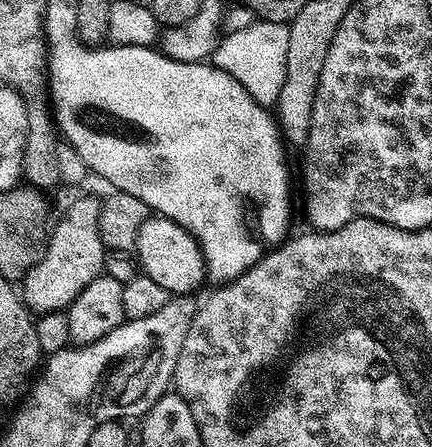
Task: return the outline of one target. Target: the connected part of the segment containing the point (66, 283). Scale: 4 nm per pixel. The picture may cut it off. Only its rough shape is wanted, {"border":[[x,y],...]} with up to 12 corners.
{"border":[[100,197],[56,219],[45,255],[23,278],[23,301],[65,310],[102,277]]}

